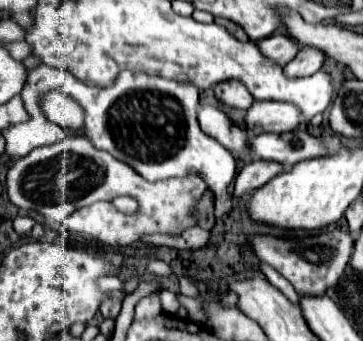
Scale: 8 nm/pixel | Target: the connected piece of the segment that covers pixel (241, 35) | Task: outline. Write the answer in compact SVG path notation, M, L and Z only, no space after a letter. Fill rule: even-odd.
M215 17L215 23L217 25L223 25L225 29L229 29L229 33L233 33L239 41L247 41L249 37L247 37L247 33L239 27L239 25L235 25L233 21L229 21L229 19L223 19L223 17Z

